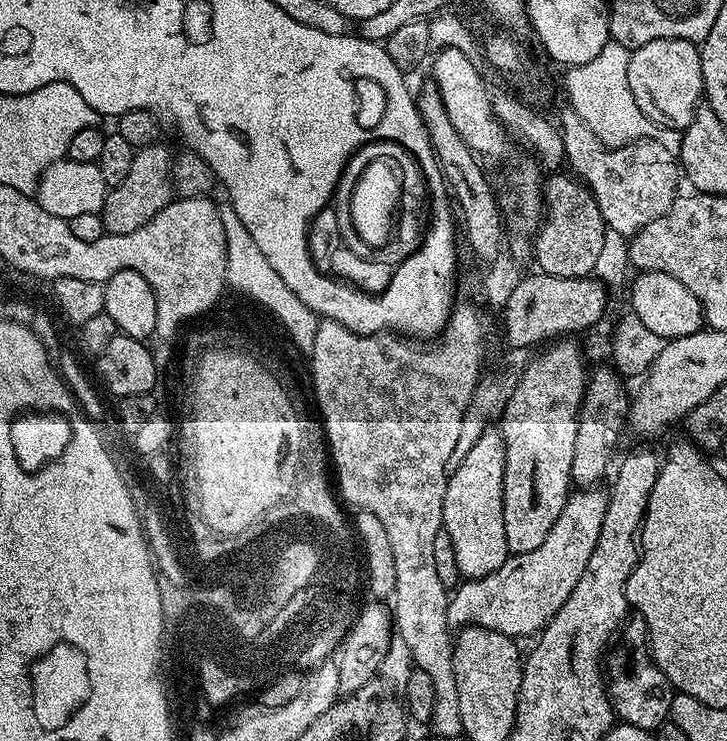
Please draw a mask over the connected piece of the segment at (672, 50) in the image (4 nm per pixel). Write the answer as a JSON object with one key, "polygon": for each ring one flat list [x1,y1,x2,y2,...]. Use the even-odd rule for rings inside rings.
{"polygon":[[662,38,646,42,646,46,632,52,628,73,630,94,634,94,634,102,638,102,638,110,642,110,645,121,677,130,690,126,704,96,700,49,693,41]]}

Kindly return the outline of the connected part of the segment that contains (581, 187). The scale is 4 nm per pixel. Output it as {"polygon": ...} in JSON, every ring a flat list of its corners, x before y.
{"polygon":[[549,175,542,184,542,219,538,225,540,233,536,240,534,236,535,267,554,278,591,277,602,251,605,222,587,185,575,175,560,175]]}

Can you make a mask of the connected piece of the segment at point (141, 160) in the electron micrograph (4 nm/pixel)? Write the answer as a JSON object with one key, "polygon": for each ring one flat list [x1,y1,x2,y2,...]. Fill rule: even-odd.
{"polygon":[[164,142,148,144,145,148,136,149,134,166,130,166,130,174,126,174,126,179,118,182,118,186,109,188,104,208,99,212,107,235,130,234,146,226,146,222,150,222,154,214,158,214,167,204,172,203,174,199,173,159,173,149,168,149]]}

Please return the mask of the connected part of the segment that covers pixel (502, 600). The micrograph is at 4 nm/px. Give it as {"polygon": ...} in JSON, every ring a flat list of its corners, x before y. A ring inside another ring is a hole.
{"polygon":[[600,488,577,489,562,506,562,514,550,526,546,542,538,550,509,555,498,570,477,580,464,580,451,593,448,602,448,623,453,629,467,628,469,624,498,630,513,638,532,636,544,631,558,614,562,602,570,598,570,590,578,586,578,578,597,546,602,519,608,505,608,495]]}

